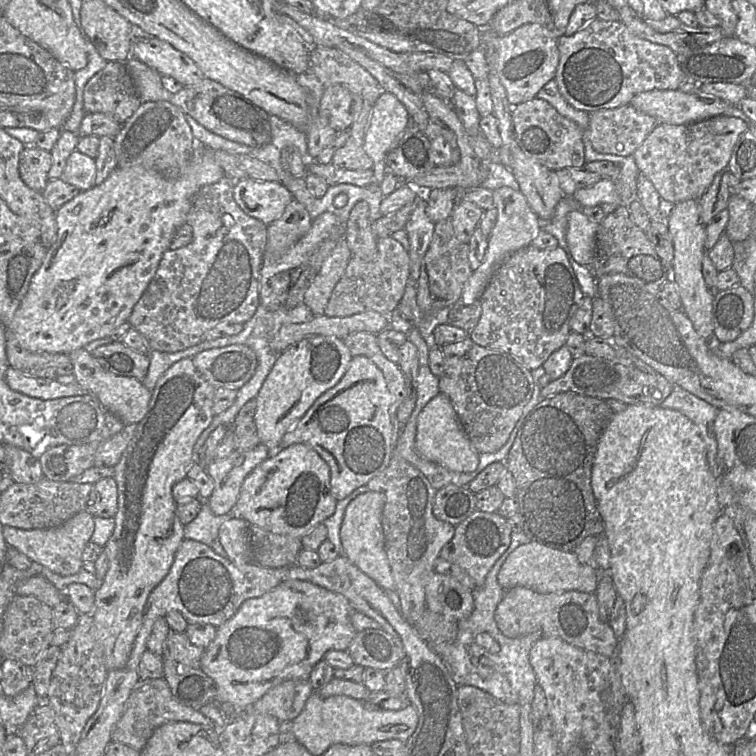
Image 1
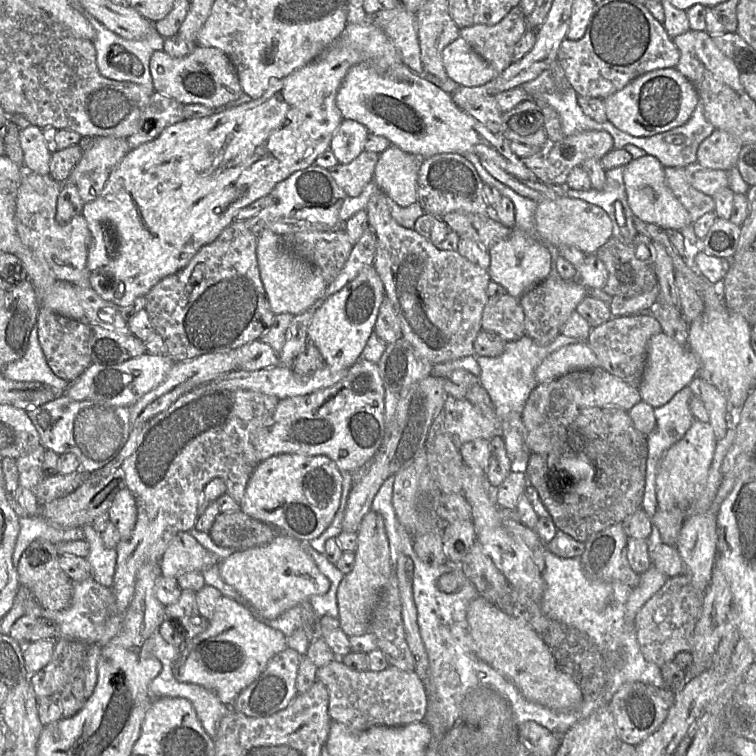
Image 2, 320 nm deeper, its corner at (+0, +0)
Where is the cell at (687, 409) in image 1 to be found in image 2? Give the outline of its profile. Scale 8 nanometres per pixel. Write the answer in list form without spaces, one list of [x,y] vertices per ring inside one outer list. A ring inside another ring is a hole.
[[[684,387],[667,404],[654,409],[656,427],[646,437],[648,453],[642,497],[642,508],[649,516],[657,509],[655,479],[659,462],[664,453],[684,436],[695,419],[689,407],[693,396],[692,390]]]

